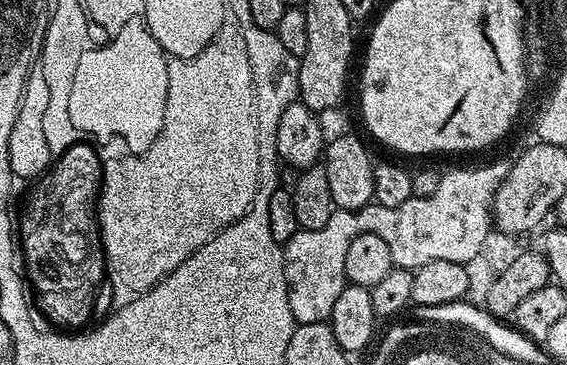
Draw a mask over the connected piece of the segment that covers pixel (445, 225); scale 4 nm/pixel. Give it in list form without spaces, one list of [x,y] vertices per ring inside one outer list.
[[[498,161],[495,165],[482,165],[479,169],[454,169],[451,173],[448,171],[442,173],[440,183],[436,187],[436,191],[432,191],[430,197],[415,197],[408,199],[408,203],[400,203],[400,207],[380,207],[373,203],[365,205],[364,208],[357,211],[353,209],[334,210],[334,221],[328,219],[328,223],[324,223],[324,227],[319,229],[299,229],[296,235],[292,235],[292,239],[288,239],[284,243],[282,250],[282,258],[284,259],[284,279],[288,283],[288,307],[292,307],[292,315],[298,325],[307,325],[308,323],[320,323],[321,321],[329,322],[332,315],[332,307],[336,303],[340,291],[344,291],[344,287],[348,284],[346,280],[346,272],[344,271],[344,258],[348,252],[348,247],[352,243],[352,239],[356,239],[356,235],[361,233],[371,233],[372,235],[380,235],[380,239],[384,239],[384,243],[390,248],[390,260],[397,268],[409,269],[411,271],[424,267],[424,263],[432,263],[436,259],[448,259],[448,263],[460,263],[465,265],[466,262],[476,259],[476,254],[480,252],[480,247],[484,247],[484,239],[492,232],[492,210],[494,207],[494,196],[500,187],[500,183],[506,178],[507,162]]]

